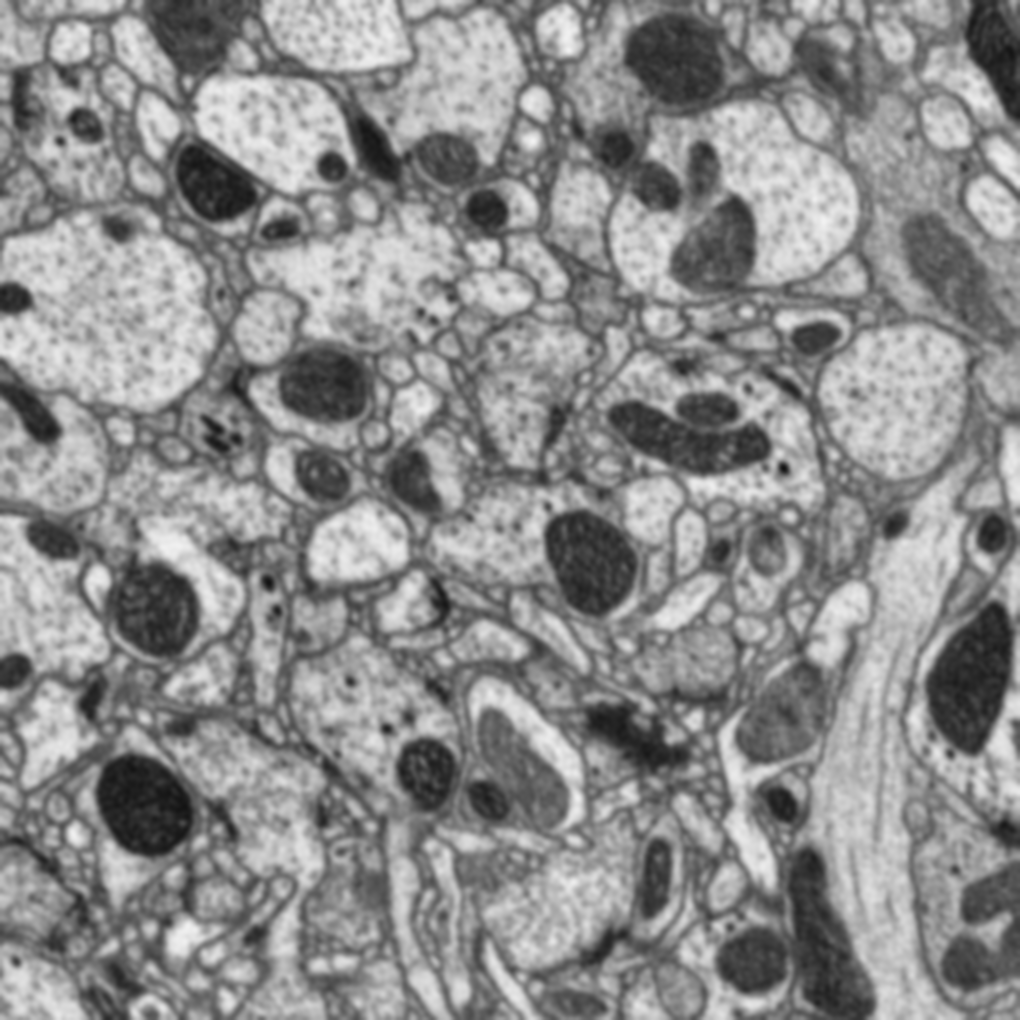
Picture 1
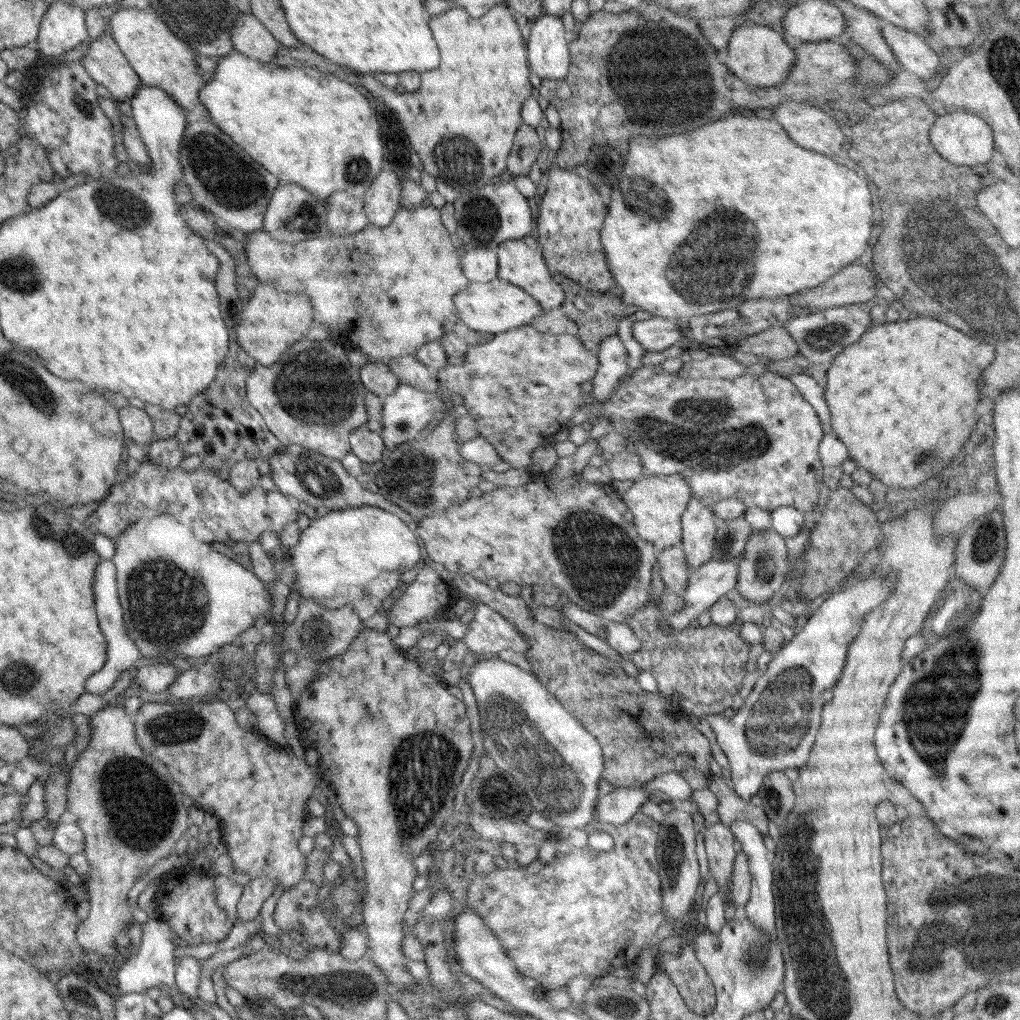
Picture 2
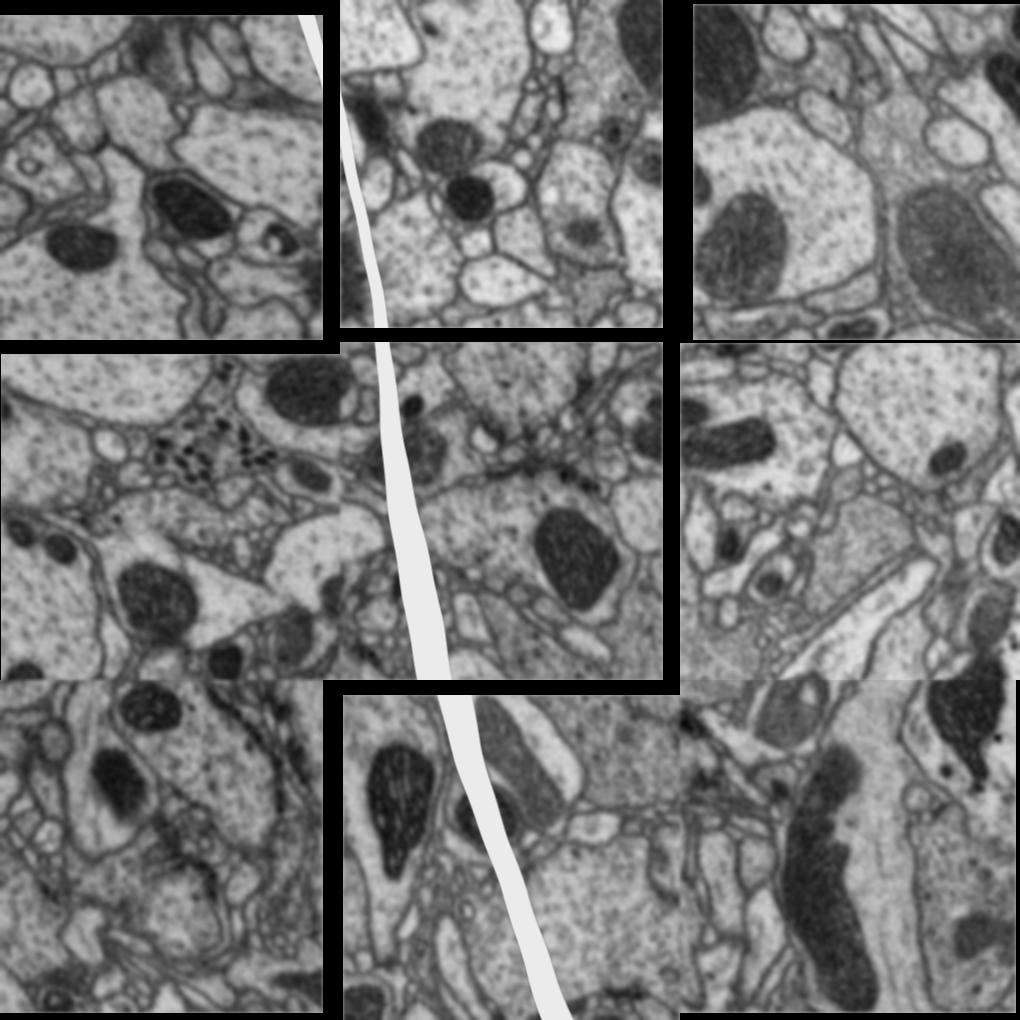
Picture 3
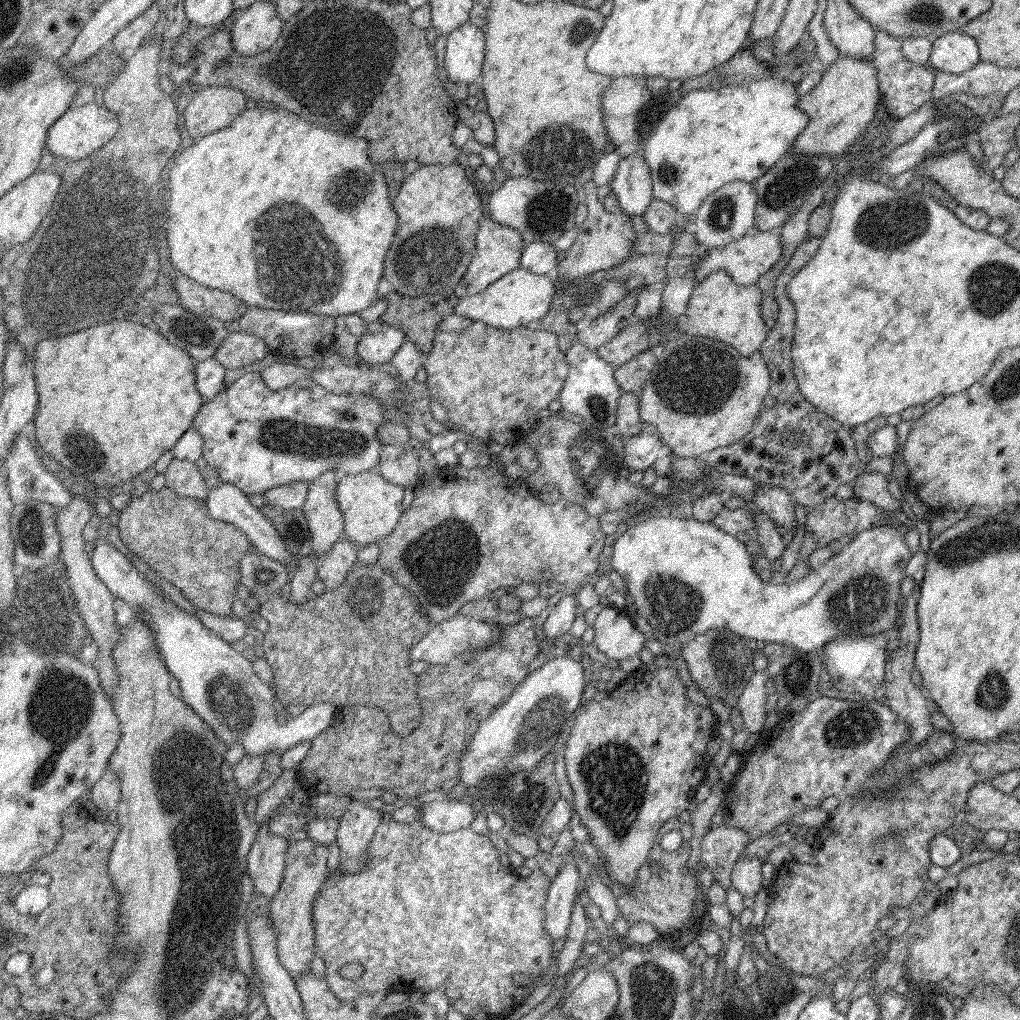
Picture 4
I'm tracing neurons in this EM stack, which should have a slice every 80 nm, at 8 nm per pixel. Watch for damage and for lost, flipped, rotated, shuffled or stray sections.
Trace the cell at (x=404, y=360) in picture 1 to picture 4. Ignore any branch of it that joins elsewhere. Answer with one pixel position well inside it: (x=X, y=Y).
(x=631, y=376)

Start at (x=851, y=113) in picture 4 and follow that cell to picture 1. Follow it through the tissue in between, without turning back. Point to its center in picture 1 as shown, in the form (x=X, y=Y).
(x=137, y=48)

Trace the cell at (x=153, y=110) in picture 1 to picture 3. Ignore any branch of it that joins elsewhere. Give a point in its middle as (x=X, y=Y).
(x=65, y=320)

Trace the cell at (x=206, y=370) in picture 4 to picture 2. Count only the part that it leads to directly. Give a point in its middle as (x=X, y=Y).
(x=814, y=393)

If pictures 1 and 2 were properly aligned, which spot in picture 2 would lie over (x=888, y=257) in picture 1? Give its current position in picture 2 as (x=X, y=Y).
(x=901, y=260)

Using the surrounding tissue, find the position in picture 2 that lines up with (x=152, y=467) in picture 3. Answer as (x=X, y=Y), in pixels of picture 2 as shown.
(x=175, y=457)

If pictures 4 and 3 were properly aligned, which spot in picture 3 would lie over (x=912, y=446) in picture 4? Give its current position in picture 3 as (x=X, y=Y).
(x=83, y=450)

